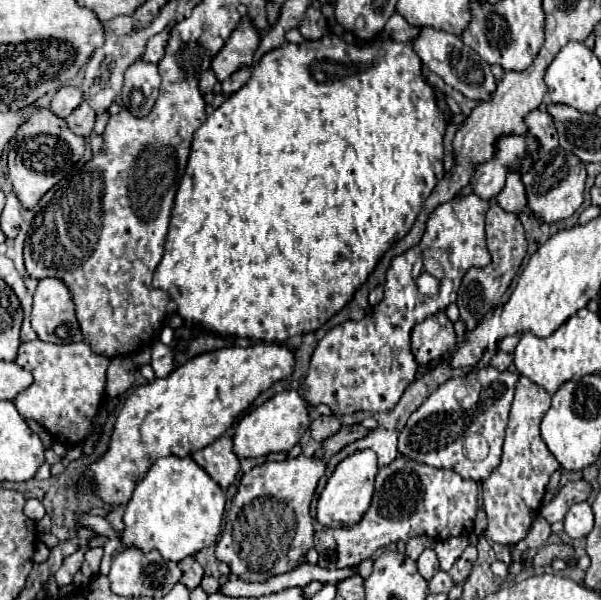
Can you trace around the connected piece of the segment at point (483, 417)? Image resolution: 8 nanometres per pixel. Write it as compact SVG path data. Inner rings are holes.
M492 367L478 369L466 377L446 381L408 417L406 427L398 437L398 451L414 461L432 467L452 469L464 479L484 481L500 463L504 429L508 423L516 383L518 375L512 375L510 371L496 371ZM480 391L484 391L484 399L480 397ZM472 433L484 433L490 445L486 463L472 463L464 455L464 439Z

